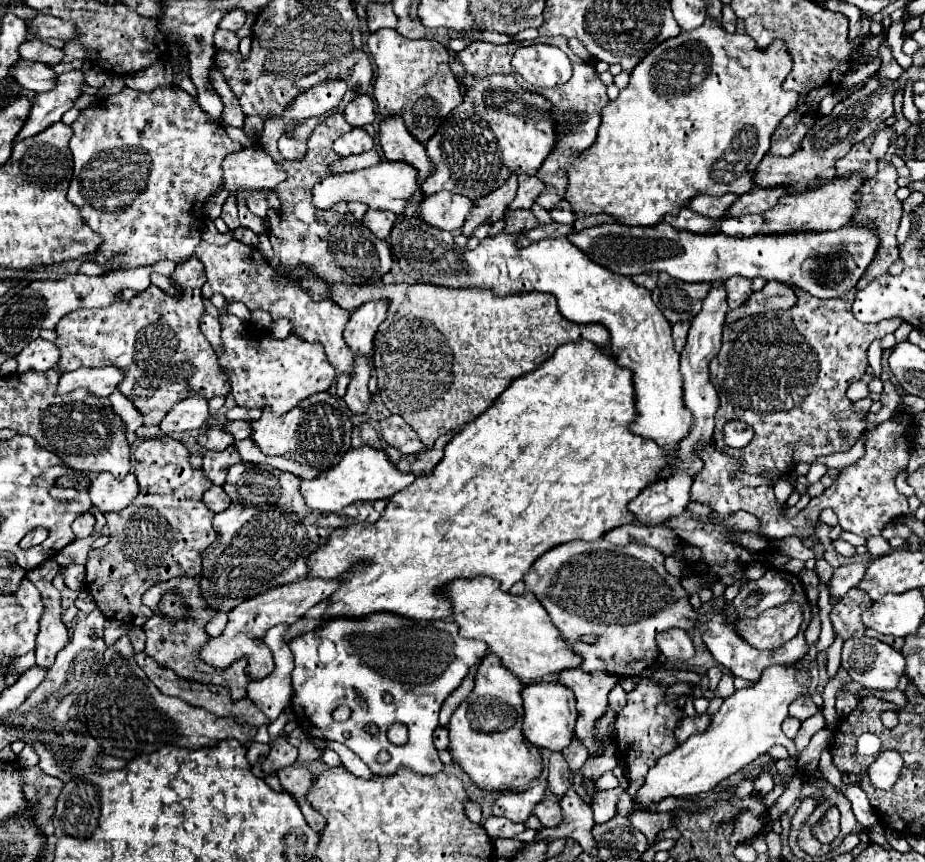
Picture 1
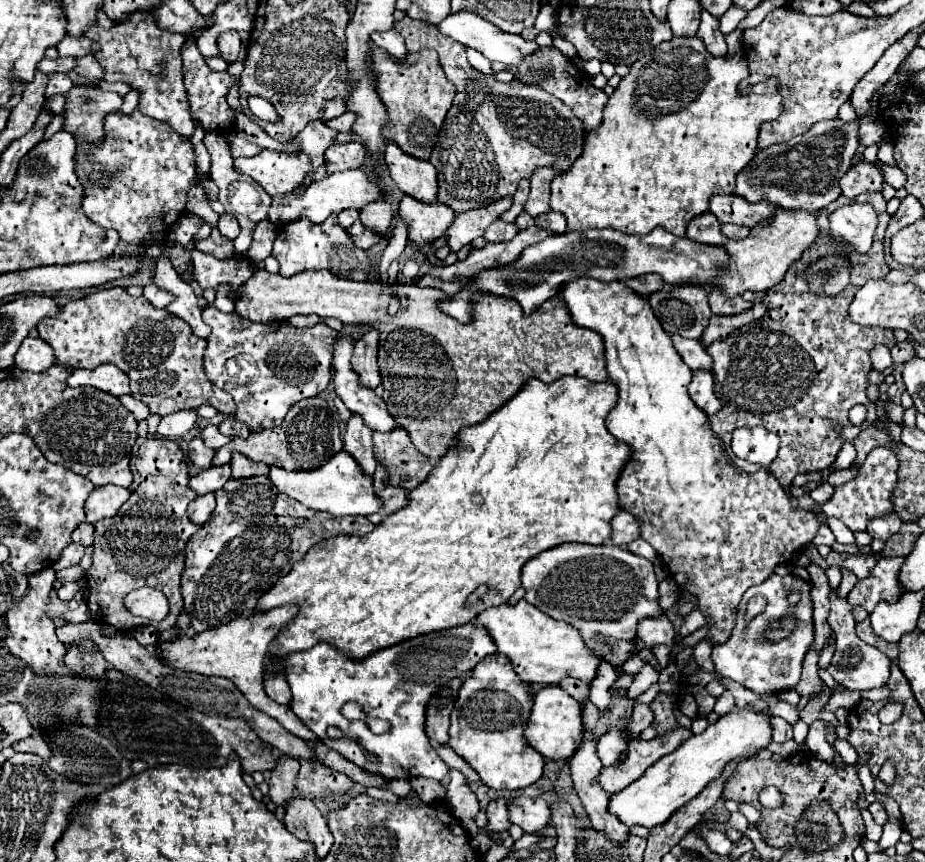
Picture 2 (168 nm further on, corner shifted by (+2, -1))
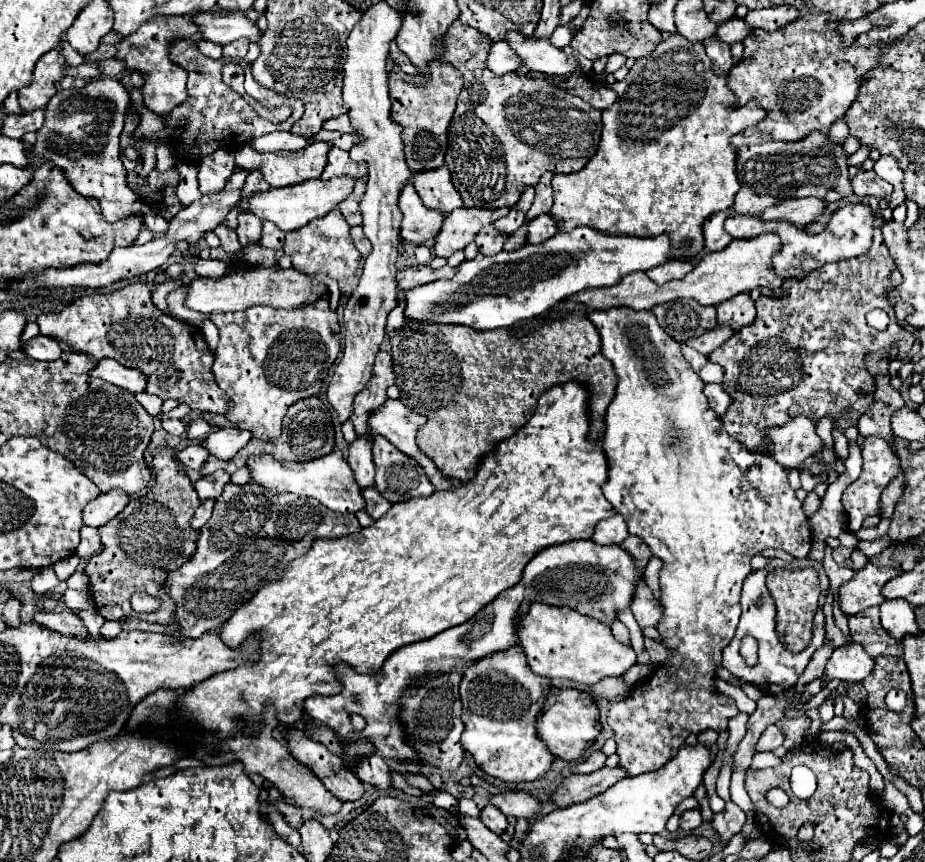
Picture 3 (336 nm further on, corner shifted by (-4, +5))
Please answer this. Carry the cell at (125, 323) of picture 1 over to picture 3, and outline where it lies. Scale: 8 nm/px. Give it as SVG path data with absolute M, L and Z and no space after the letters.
M131 283L109 295L87 293L69 303L61 313L37 317L37 325L43 335L55 337L95 361L111 357L125 367L143 371L147 375L147 393L163 401L179 399L195 411L223 415L229 397L219 389L211 373L213 353L209 353L197 329L155 309L151 303L153 291L153 283Z

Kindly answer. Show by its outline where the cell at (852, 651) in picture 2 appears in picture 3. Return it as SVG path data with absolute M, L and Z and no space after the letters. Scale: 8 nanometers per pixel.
M849 643L833 651L825 665L825 681L849 681L861 683L869 673L873 673L875 661L863 651L861 645Z

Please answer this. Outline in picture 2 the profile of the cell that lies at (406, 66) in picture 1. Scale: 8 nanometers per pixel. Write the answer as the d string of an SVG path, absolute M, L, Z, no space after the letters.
M373 47L371 61L375 89L389 115L389 121L383 127L383 137L395 141L403 151L417 159L429 159L441 123L455 97L455 87L441 71L437 51L421 49L417 53L407 53L407 57L399 61L385 49Z

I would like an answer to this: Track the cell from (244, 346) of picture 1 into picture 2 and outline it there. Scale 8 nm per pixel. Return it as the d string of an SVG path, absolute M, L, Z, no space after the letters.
M207 305L203 307L203 321L211 327L211 335L207 337L207 349L205 349L205 359L203 359L203 367L205 367L205 373L209 377L211 383L215 383L219 389L227 391L233 399L235 399L235 405L237 405L237 411L235 411L235 417L243 423L249 425L251 431L261 431L261 429L269 429L269 427L277 427L281 425L281 421L285 419L287 411L291 409L291 405L295 405L297 401L301 399L307 399L307 397L315 397L319 395L327 383L331 381L331 349L329 345L333 343L333 337L335 337L335 331L331 327L327 327L325 323L319 323L315 327L303 327L303 329L297 329L297 327L291 327L287 323L255 323L255 321L249 321L249 319L243 319L239 317L237 313L221 313L219 309L215 309L213 305Z

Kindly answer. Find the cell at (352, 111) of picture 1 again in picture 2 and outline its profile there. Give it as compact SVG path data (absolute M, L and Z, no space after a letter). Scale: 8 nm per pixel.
M347 111L347 113L339 115L337 119L331 119L327 125L329 125L329 127L333 127L333 129L337 129L337 131L349 131L349 129L353 127L355 119L357 119L357 115L353 115L351 111Z

